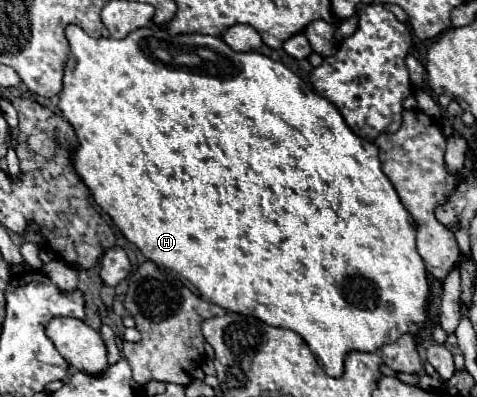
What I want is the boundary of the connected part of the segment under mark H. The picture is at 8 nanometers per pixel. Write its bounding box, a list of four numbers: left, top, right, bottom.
[58,25,430,377]

